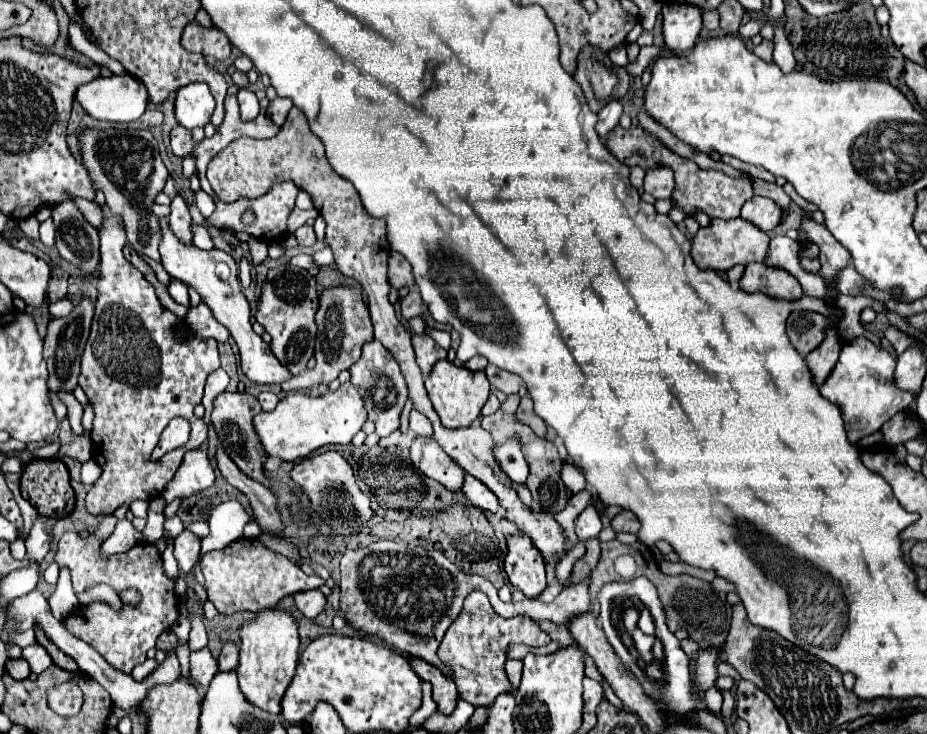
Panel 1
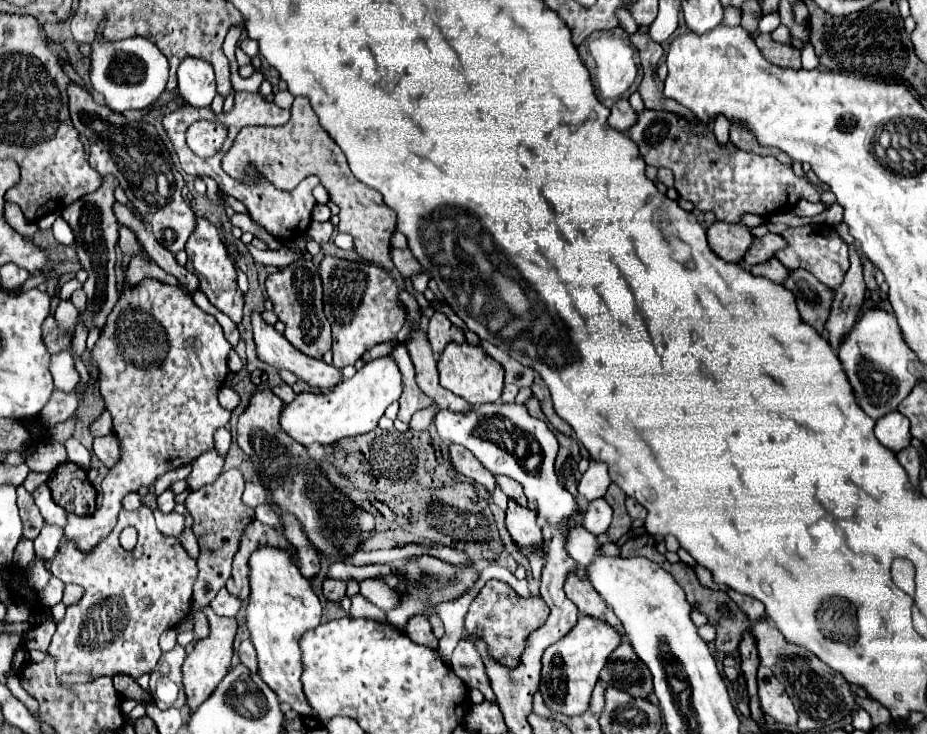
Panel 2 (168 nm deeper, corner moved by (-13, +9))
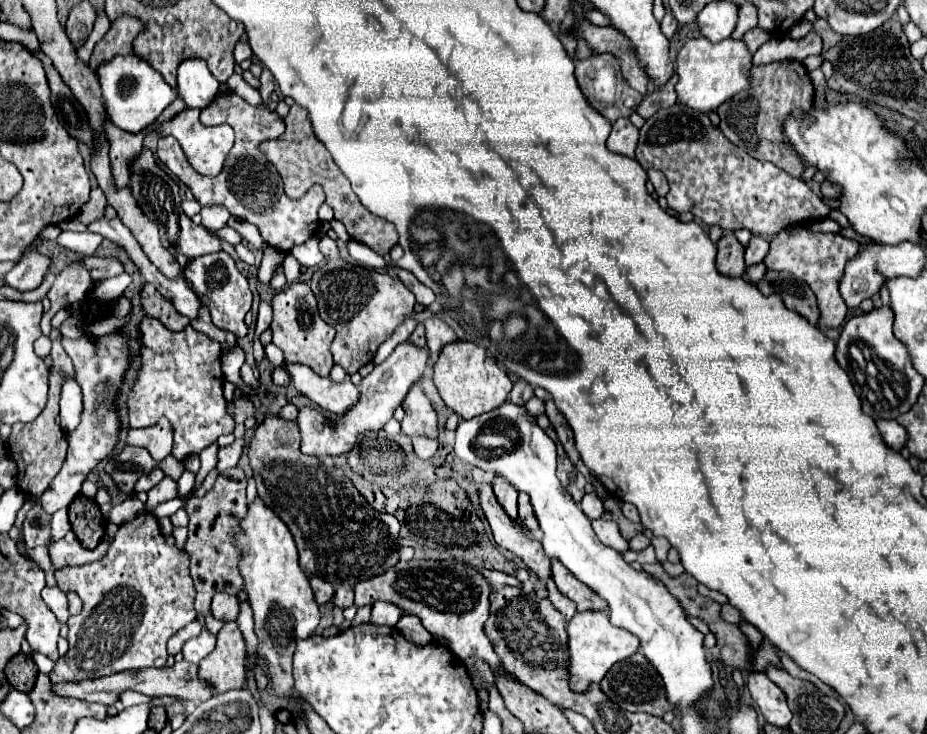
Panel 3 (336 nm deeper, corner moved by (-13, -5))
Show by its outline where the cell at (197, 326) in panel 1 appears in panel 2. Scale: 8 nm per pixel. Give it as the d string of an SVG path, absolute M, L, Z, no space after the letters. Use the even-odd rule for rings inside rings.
M202 216L196 218L194 234L190 234L190 238L186 242L186 254L188 254L188 266L186 268L198 276L200 288L208 296L210 304L216 306L220 312L224 312L234 324L240 324L240 320L242 320L242 306L244 306L244 294L236 286L234 264L228 258L224 242L220 240L220 234L218 234L216 226L210 220L206 220Z

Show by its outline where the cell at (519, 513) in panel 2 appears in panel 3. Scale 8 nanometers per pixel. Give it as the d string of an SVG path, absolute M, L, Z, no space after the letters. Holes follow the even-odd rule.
M494 476L492 488L494 488L494 494L496 494L498 502L502 504L502 508L504 508L514 520L518 520L518 490L516 490L510 482L502 480L502 476Z

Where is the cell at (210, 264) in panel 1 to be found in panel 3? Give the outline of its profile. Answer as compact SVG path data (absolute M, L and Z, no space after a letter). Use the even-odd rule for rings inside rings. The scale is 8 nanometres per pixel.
M286 364L286 370L292 376L292 386L308 396L322 410L342 416L358 402L360 388L354 386L350 380L336 384L332 378L320 378L302 364Z

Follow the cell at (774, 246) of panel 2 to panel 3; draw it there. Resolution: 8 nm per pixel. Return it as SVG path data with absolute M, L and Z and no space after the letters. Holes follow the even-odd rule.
M752 236L746 246L746 264L758 264L768 254L768 240L762 236Z

